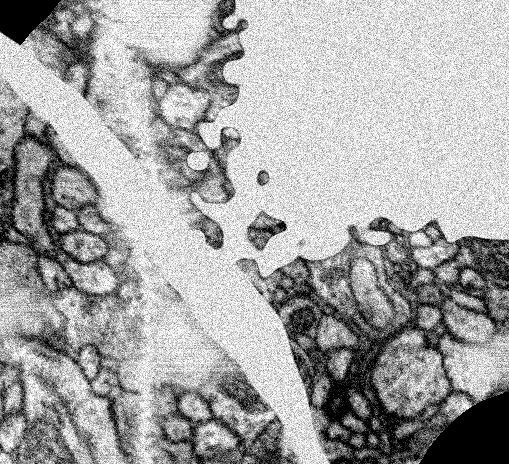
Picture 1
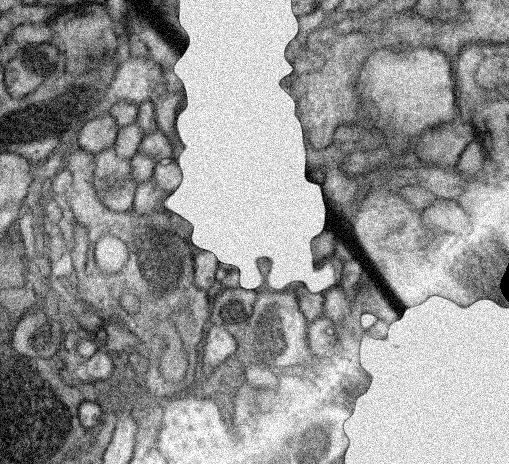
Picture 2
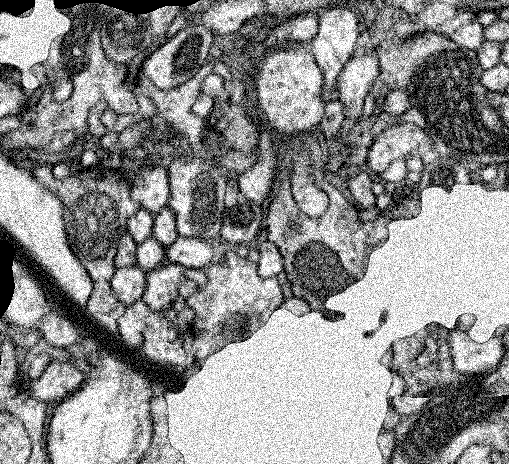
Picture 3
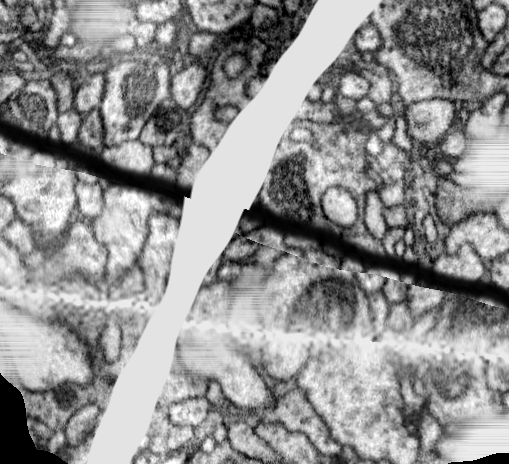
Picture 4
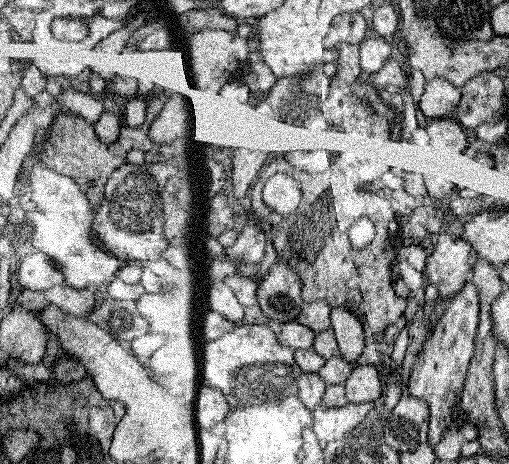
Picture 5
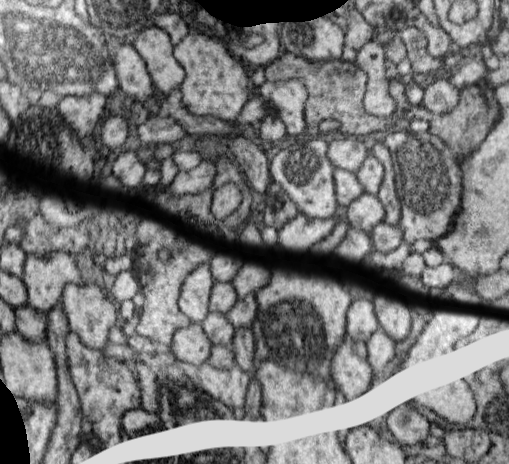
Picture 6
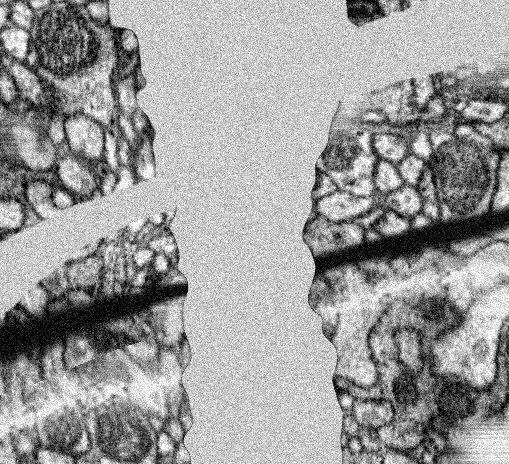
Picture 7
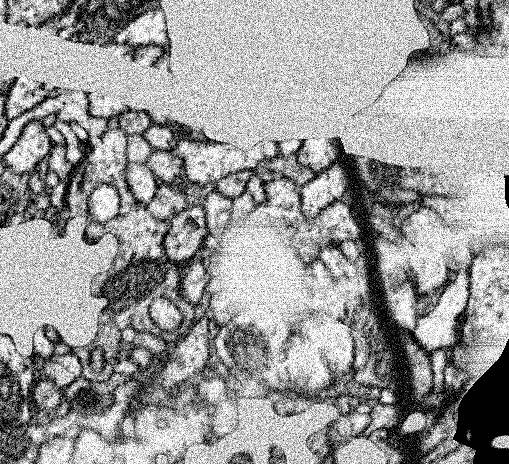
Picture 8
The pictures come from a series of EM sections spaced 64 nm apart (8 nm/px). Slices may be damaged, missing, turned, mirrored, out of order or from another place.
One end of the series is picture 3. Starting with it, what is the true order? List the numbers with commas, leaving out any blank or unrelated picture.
3, 1, 2, 4, 7, 6, 5, 8

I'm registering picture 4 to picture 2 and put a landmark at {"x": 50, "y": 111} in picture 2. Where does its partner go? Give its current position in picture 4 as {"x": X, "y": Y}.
{"x": 471, "y": 322}

